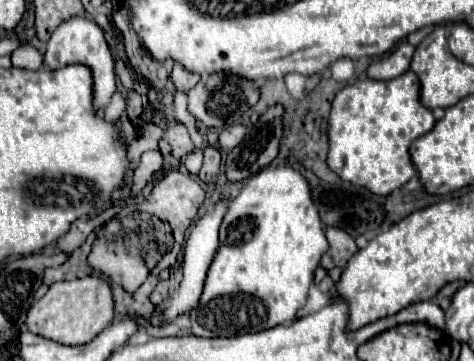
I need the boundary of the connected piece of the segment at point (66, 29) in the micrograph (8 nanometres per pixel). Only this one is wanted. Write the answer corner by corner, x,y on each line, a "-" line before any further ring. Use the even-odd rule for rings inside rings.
77,16
77,18
63,22
51,34
51,38
45,46
45,54
43,54
45,70
59,70
59,68
65,68
69,64
83,64
91,70
91,74
93,74
93,110
95,112
103,110
117,90
115,74
113,74
113,58
111,58
111,52
109,52
109,46
105,42
101,28
89,18

